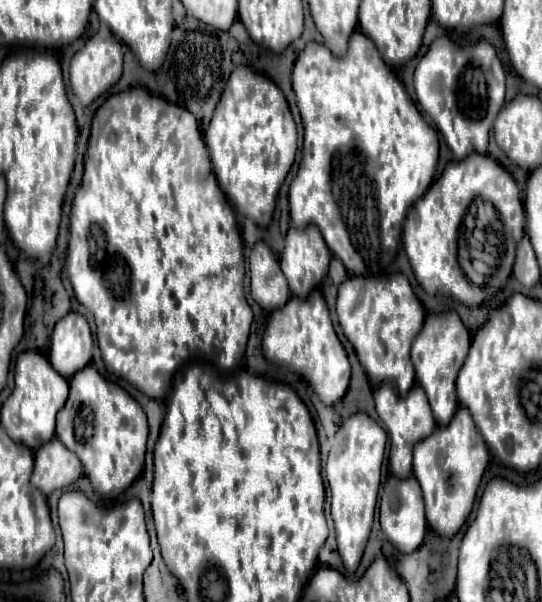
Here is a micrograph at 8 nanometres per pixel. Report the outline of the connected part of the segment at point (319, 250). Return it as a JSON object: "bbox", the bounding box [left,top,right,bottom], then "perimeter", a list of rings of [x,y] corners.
{"bbox":[281,225,331,297],"perimeter":[[[307,225],[305,229],[289,227],[287,237],[285,237],[285,249],[281,253],[281,269],[283,269],[283,273],[285,273],[287,281],[289,281],[289,289],[291,289],[293,295],[307,297],[309,291],[319,287],[323,277],[327,275],[329,261],[331,261],[331,251],[325,245],[317,225]]]}

